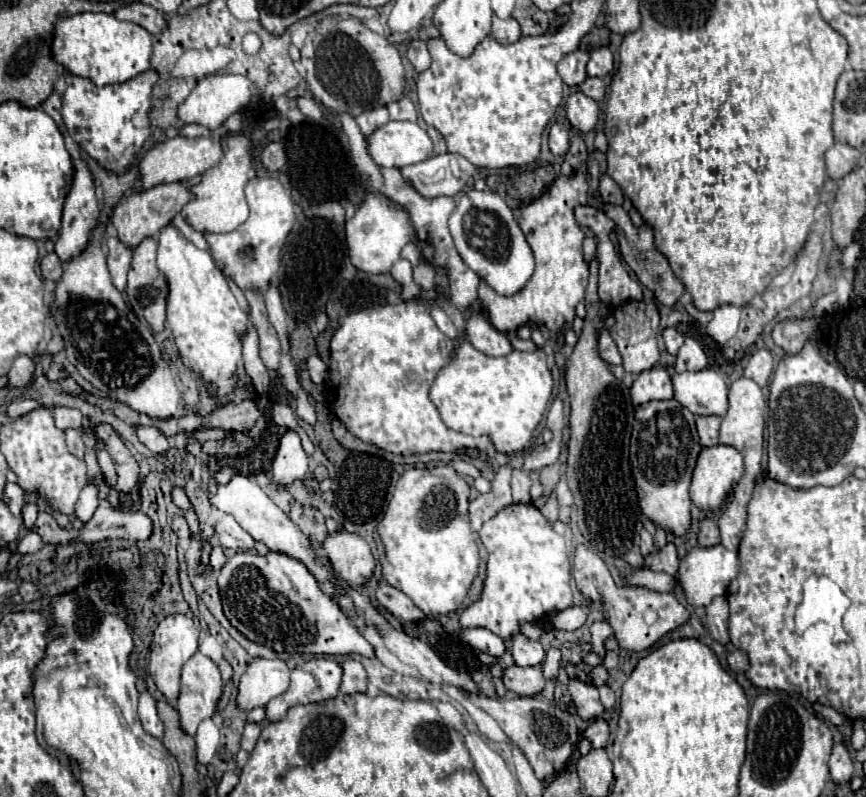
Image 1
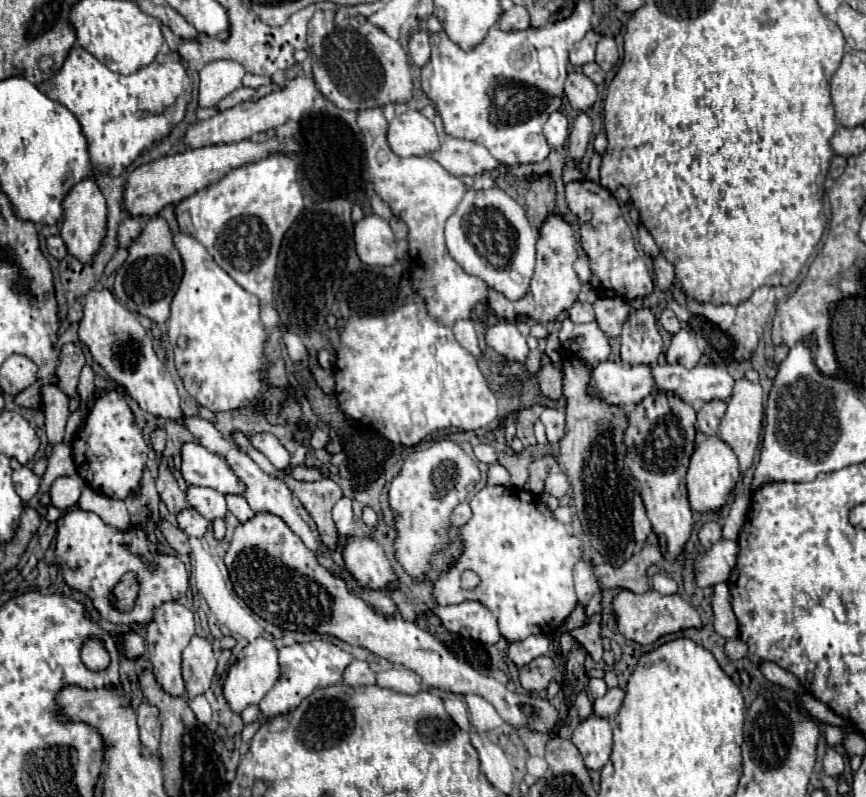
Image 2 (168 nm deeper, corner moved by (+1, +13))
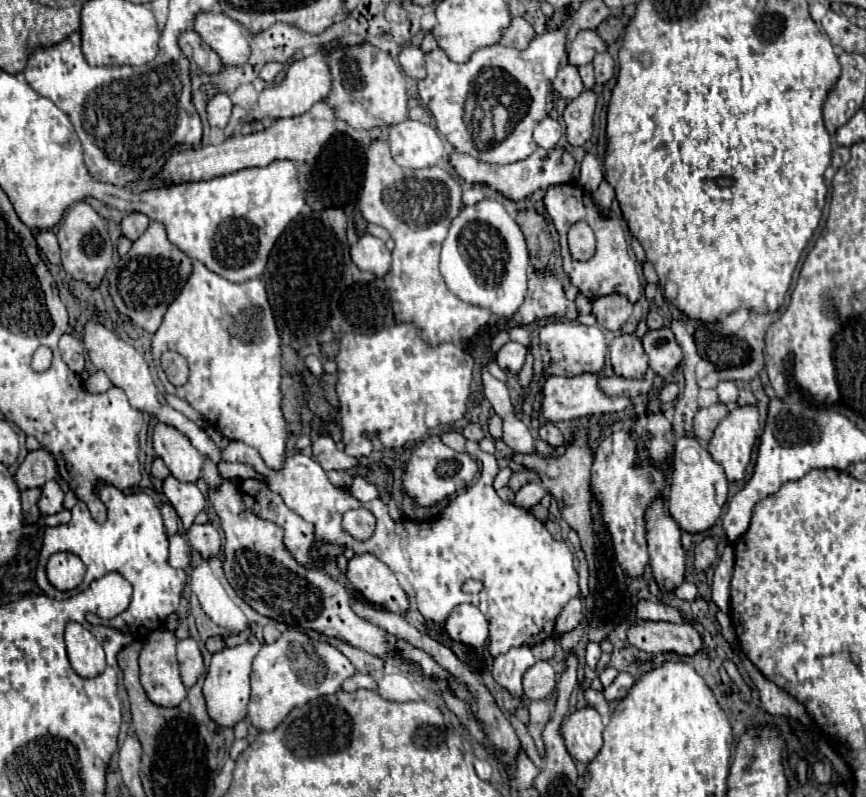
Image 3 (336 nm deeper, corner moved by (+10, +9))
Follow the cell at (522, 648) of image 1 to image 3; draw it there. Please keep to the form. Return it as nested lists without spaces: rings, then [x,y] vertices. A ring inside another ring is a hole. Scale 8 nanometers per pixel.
[[[513,647],[507,653],[499,655],[493,663],[493,679],[507,689],[513,697],[521,699],[523,697],[523,687],[521,679],[523,673],[535,663],[537,659],[533,657],[529,647]]]

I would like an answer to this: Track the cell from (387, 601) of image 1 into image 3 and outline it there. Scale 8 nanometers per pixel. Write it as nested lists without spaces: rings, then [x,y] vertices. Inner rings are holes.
[[[459,605],[449,615],[445,629],[453,641],[469,647],[481,647],[489,635],[487,619],[475,605]]]

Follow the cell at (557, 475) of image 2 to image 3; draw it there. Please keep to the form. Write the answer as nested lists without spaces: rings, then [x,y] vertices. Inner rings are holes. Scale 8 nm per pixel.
[[[531,481],[515,493],[515,503],[523,509],[531,509],[533,505],[537,505],[545,497],[545,493],[547,491],[543,489],[543,485],[539,481]]]

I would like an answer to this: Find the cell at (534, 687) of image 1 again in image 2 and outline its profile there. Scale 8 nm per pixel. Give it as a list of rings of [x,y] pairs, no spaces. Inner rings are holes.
[[[536,657],[530,665],[524,665],[518,669],[520,675],[520,683],[524,689],[528,691],[544,691],[550,683],[550,679],[554,679],[556,667],[554,661],[550,657]]]

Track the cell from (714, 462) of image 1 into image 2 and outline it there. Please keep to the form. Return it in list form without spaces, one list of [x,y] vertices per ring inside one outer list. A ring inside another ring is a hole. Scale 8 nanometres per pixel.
[[[698,431],[696,449],[690,457],[690,467],[688,467],[688,475],[686,475],[690,507],[700,513],[720,509],[728,501],[728,495],[738,479],[740,479],[738,457],[730,449],[730,445],[726,445],[720,437],[710,437],[710,435],[704,435],[702,431]]]

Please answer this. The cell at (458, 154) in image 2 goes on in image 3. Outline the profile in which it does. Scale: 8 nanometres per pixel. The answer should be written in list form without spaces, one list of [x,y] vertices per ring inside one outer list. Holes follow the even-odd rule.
[[[537,147],[525,161],[515,161],[509,165],[489,165],[489,163],[477,161],[471,155],[455,151],[451,155],[451,165],[457,171],[457,175],[461,179],[465,179],[467,183],[485,183],[485,185],[493,187],[495,191],[499,191],[503,197],[507,197],[511,201],[521,201],[537,189],[547,189],[547,187],[559,185],[559,183],[573,183],[575,159],[569,151],[565,151],[561,147],[553,147],[553,149]]]

